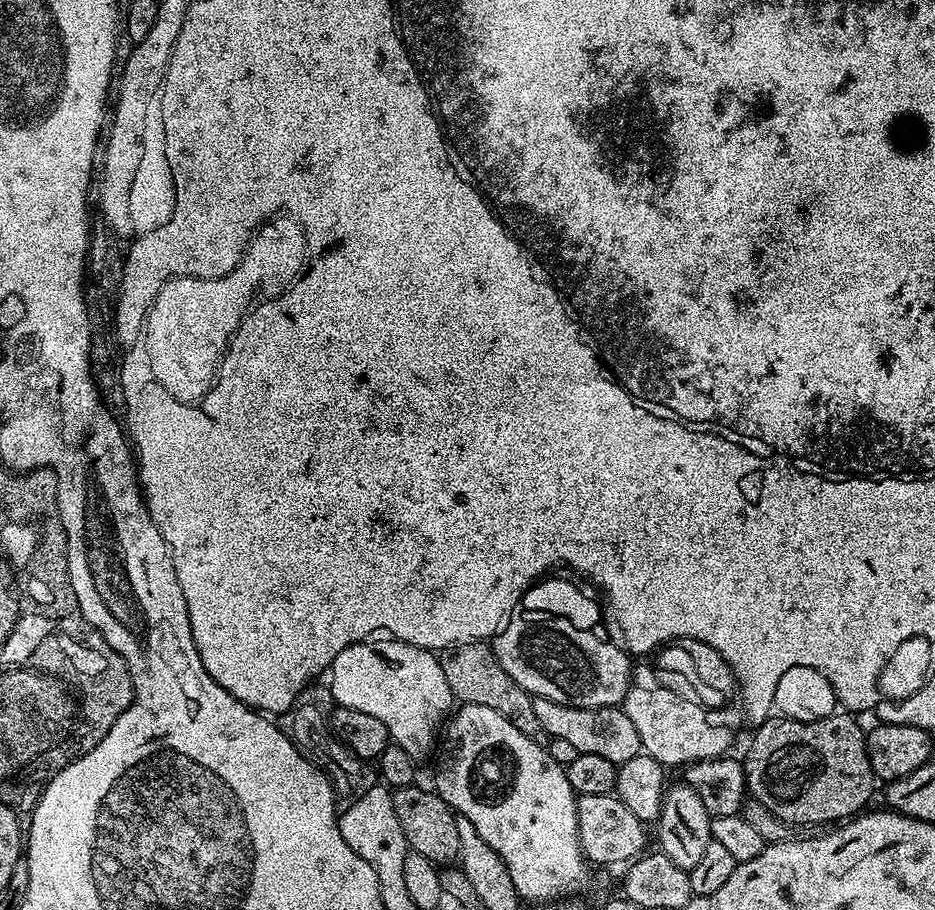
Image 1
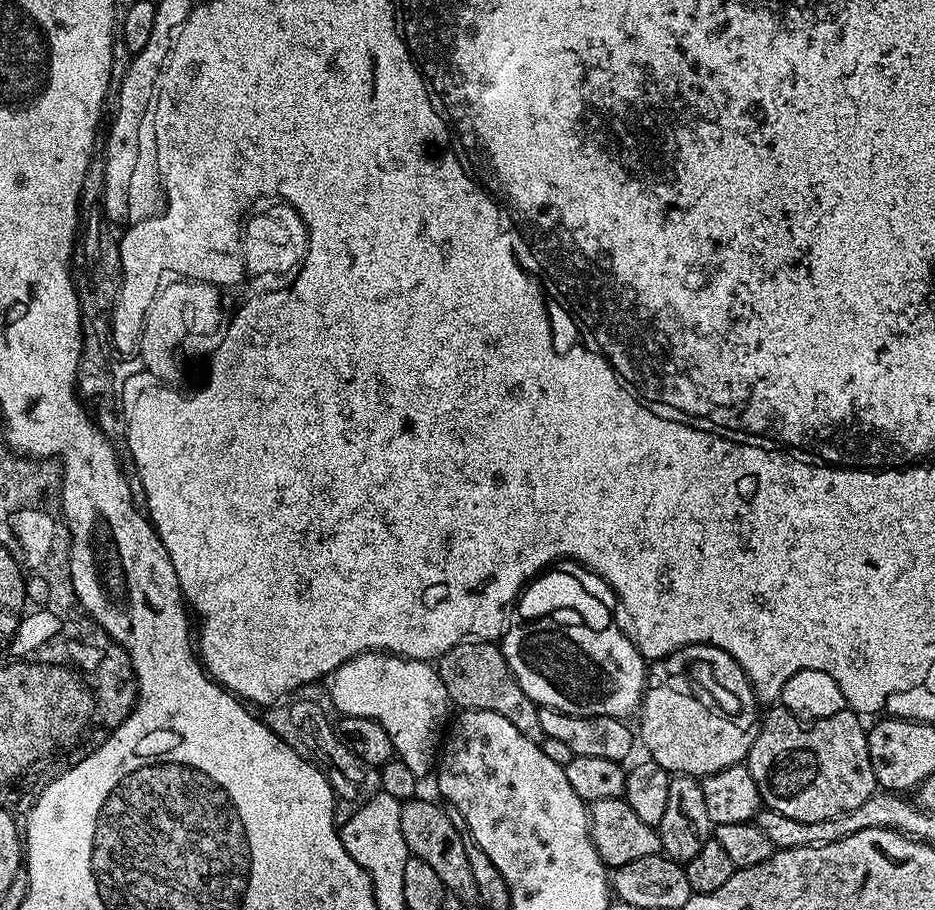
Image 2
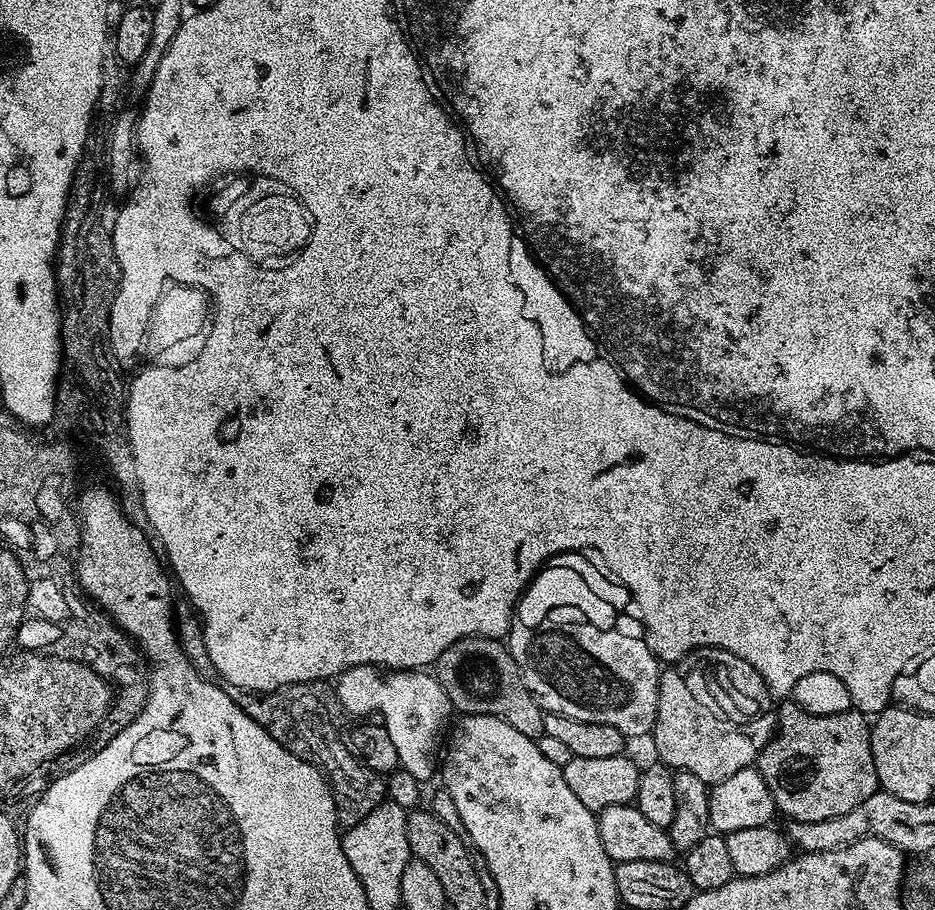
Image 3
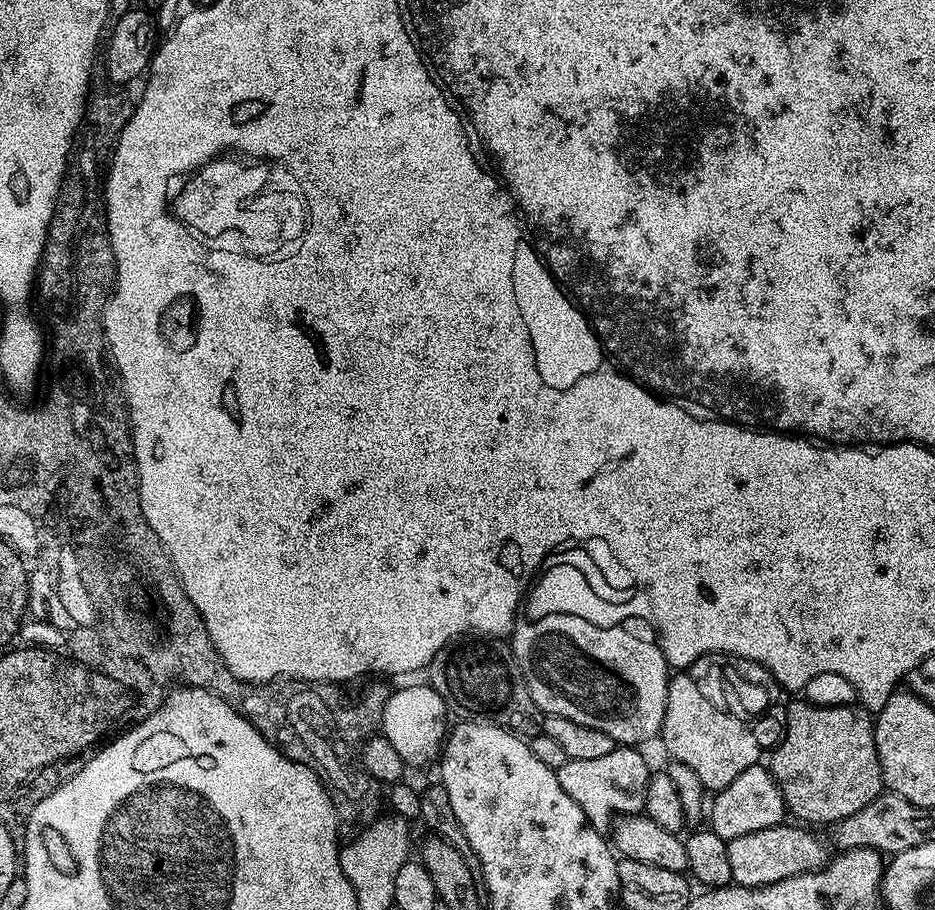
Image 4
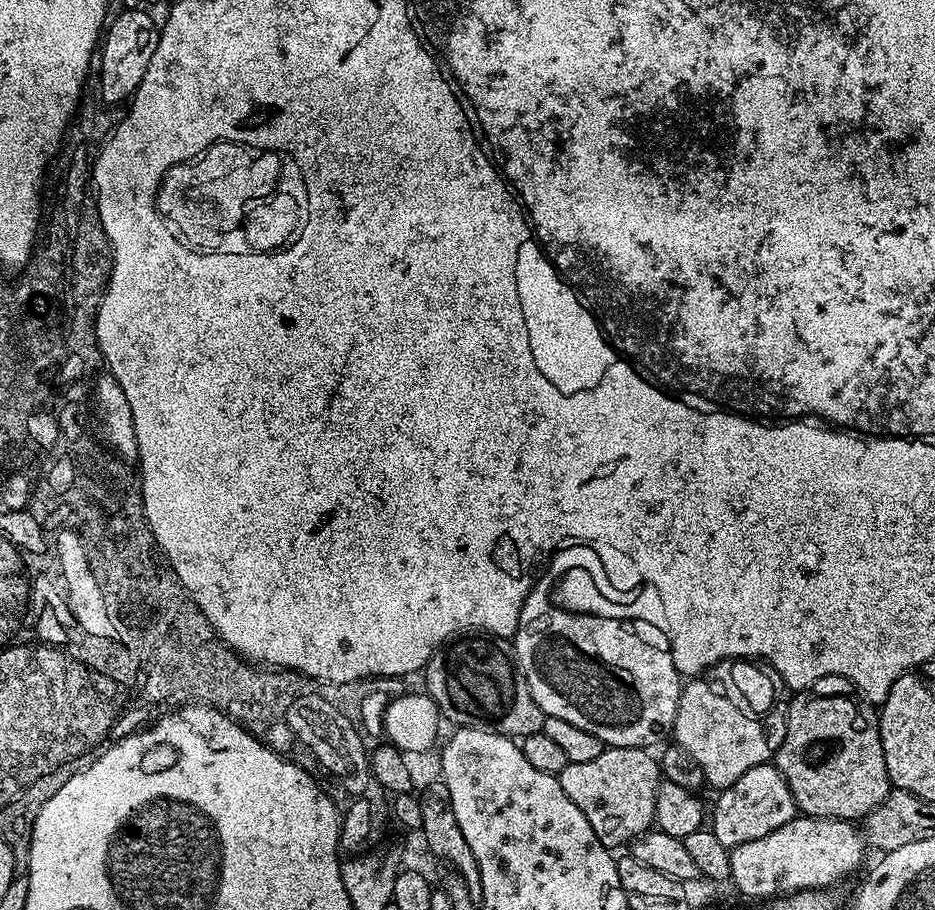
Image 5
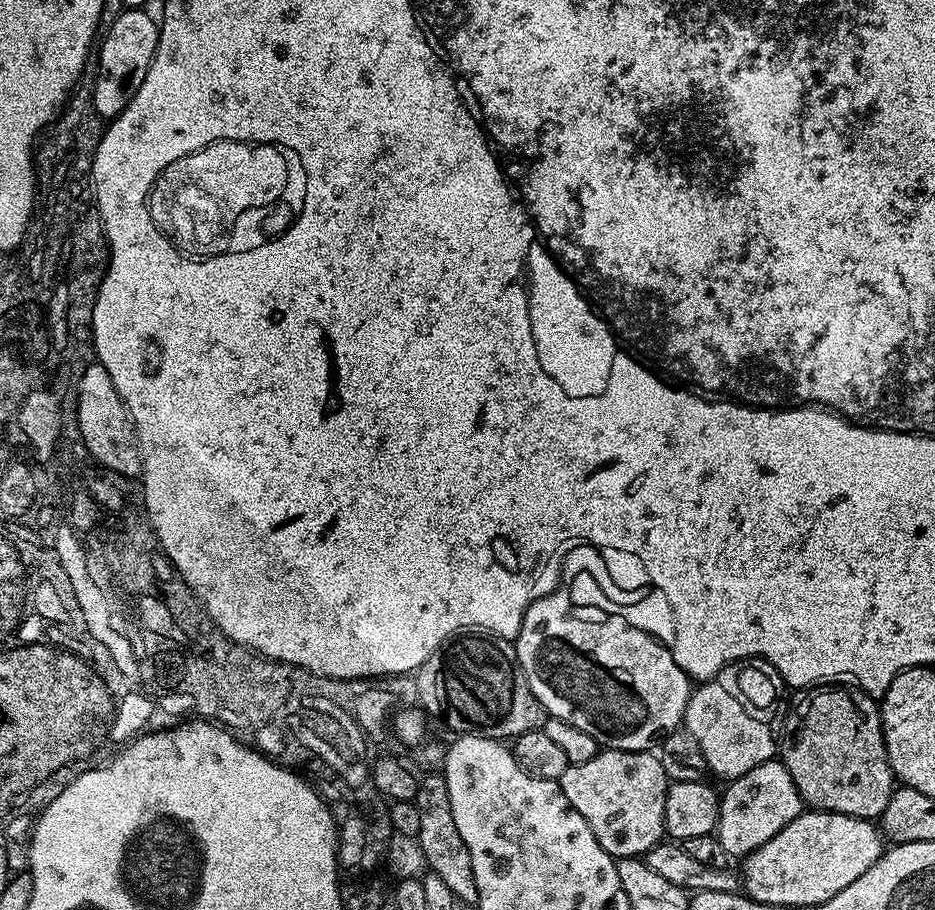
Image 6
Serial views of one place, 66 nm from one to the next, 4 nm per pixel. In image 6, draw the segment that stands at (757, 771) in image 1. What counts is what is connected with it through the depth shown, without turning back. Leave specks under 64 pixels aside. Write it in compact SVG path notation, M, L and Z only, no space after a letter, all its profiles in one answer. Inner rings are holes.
M820 686L817 687L815 690L800 690L795 693L796 696L792 700L792 709L788 712L788 717L784 720L784 740L782 736L782 743L779 745L778 748L778 756L779 759L783 762L783 764L786 766L786 770L790 770L790 778L794 778L794 786L798 786L798 794L800 795L801 801L809 809L812 810L819 810L822 812L837 812L838 814L846 814L847 816L853 816L854 818L862 818L863 820L870 820L875 821L877 818L880 818L883 814L883 812L886 810L887 803L890 802L892 798L892 793L894 791L894 777L892 774L892 767L890 766L890 762L888 761L888 755L886 754L886 742L884 741L884 731L882 730L882 726L880 725L880 705L877 703L873 697L869 696L867 692L860 690L857 691L856 696L856 704L854 701L852 701L852 696L848 692L843 692L840 688L832 688L836 686Z

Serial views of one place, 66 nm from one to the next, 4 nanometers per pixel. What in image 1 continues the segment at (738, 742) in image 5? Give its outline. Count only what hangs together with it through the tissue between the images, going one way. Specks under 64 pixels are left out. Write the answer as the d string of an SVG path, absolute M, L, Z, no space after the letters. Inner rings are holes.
M633 686L624 695L622 705L626 718L634 722L638 730L641 749L665 766L681 764L687 766L700 760L719 760L732 744L732 732L720 724L712 724L709 709L682 698L668 688Z

